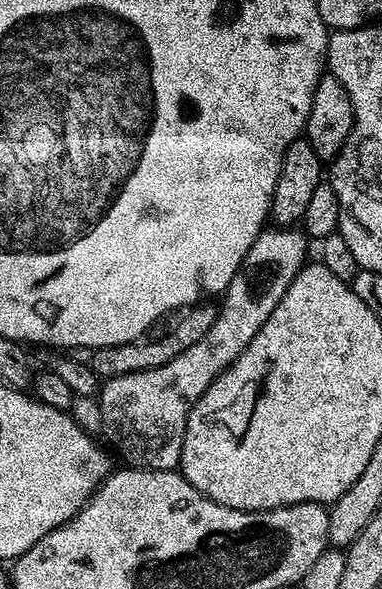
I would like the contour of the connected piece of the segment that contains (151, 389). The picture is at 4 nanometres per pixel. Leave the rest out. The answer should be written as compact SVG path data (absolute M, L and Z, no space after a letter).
M286 225L271 228L271 231L270 228L263 229L256 241L252 241L238 272L221 296L222 303L212 329L208 329L203 339L156 369L116 375L101 384L102 426L105 434L110 434L115 449L130 462L127 464L131 468L172 471L181 464L186 422L194 402L249 345L282 299L287 285L307 262L308 239L301 230Z

